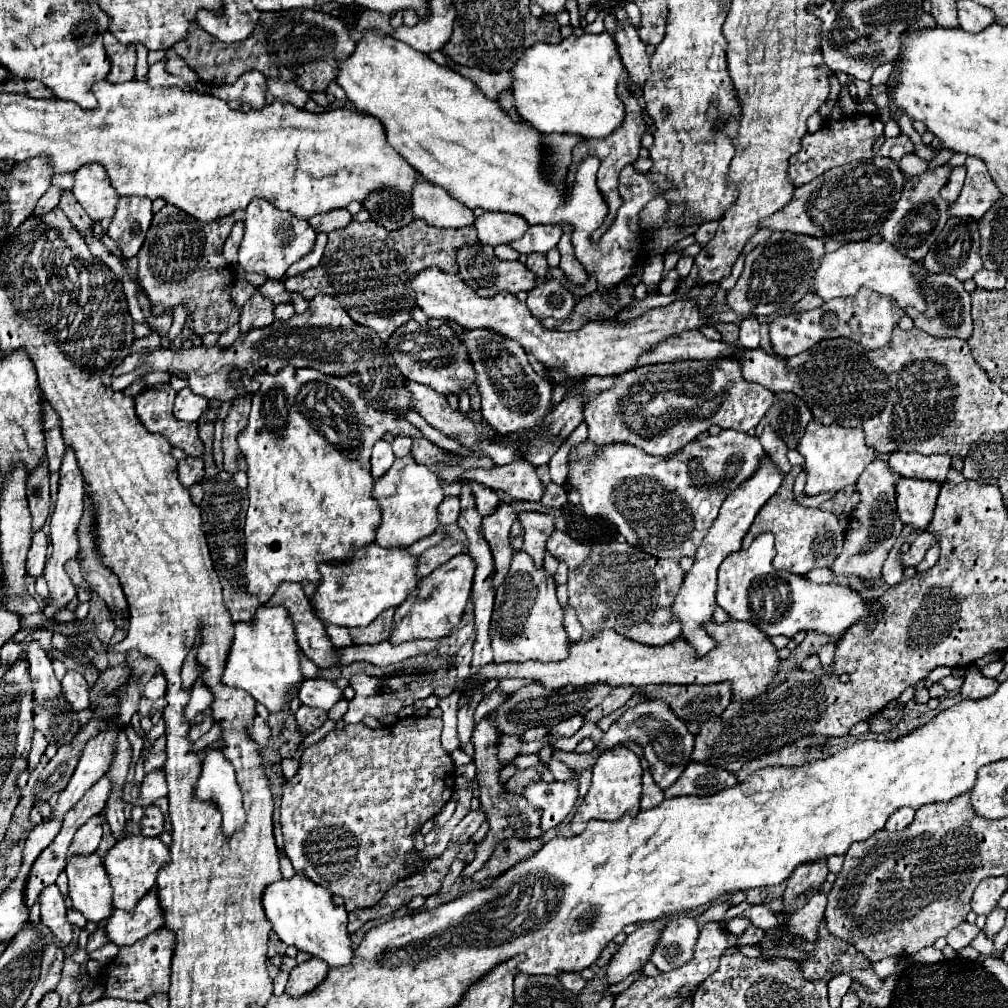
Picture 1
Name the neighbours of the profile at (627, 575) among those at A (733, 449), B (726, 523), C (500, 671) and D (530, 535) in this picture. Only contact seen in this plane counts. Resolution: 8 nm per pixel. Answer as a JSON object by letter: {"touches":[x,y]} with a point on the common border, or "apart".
{"A":{"touches":[649,553]},"B":{"touches":[669,606]},"C":{"touches":[630,639]},"D":{"touches":[547,538]}}

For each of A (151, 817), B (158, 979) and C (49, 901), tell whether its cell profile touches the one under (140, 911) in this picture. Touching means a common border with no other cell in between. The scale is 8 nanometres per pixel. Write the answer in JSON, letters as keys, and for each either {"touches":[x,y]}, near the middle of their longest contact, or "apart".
{"A":"apart","B":{"touches":[141,938]},"C":"apart"}

